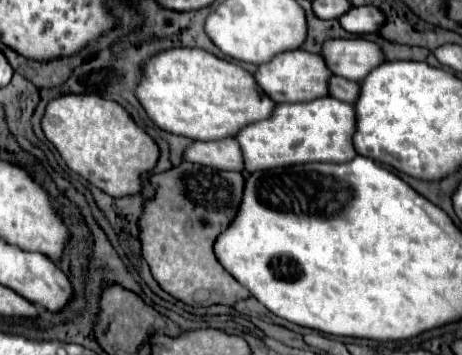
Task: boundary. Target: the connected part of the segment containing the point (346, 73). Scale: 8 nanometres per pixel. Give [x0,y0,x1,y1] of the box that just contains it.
[319,39,383,83]

